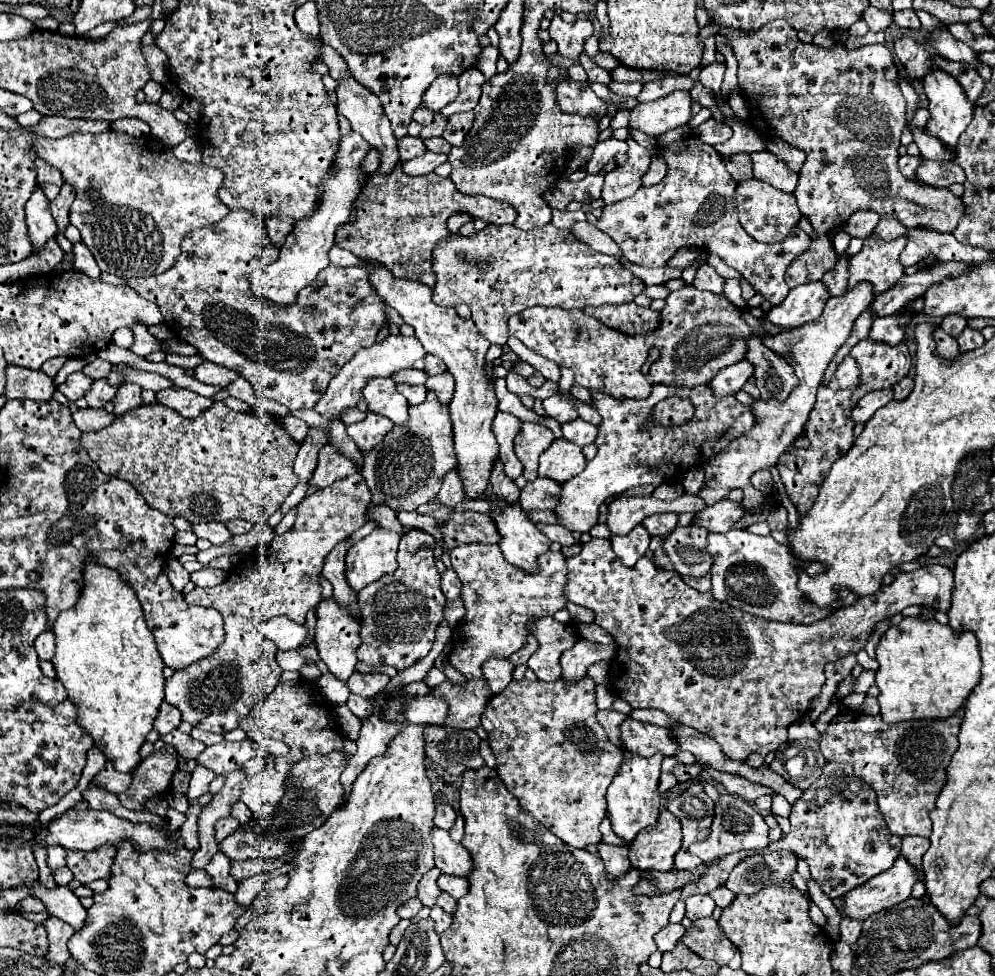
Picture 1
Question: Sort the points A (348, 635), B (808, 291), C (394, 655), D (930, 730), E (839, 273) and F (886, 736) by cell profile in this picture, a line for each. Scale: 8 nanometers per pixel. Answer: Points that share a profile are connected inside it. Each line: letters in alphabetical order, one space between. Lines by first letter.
A
B
C
D F
E

